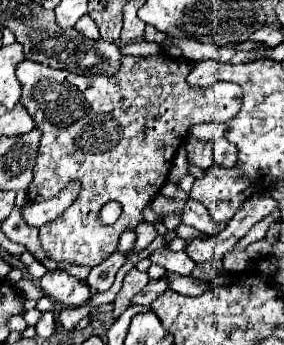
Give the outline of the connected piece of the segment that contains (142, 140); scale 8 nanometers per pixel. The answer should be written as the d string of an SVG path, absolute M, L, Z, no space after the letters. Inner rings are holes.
M160 53L160 55L154 55L154 57L126 57L124 55L120 59L120 69L114 75L74 75L70 71L52 69L52 67L48 67L44 63L36 63L36 61L20 63L20 67L16 69L16 75L18 75L20 83L22 83L22 97L20 97L20 101L24 105L28 105L28 113L32 117L36 117L36 127L40 127L40 131L44 131L44 139L40 141L40 155L38 155L36 167L34 167L34 181L28 187L30 201L44 201L44 199L50 199L52 195L58 195L66 187L66 183L72 181L72 179L80 179L82 181L80 199L76 199L76 203L72 203L72 207L68 207L68 211L60 219L40 227L40 241L42 241L42 247L48 253L50 259L54 259L54 261L72 261L72 263L86 265L86 267L96 267L96 265L104 263L116 251L120 235L124 231L134 231L138 227L138 223L144 221L142 211L150 205L150 201L158 195L162 185L168 181L168 175L170 175L170 169L172 169L172 159L176 157L178 147L188 137L190 127L198 125L198 123L226 123L226 121L230 121L230 119L234 119L238 115L238 111L242 107L242 89L240 86L230 83L213 84L207 89L190 86L186 83L186 77L192 71L192 67L194 67L194 63L190 63L190 61L182 59L182 57L178 57L178 59L170 57L166 53ZM108 201L118 201L122 205L122 215L120 215L120 219L114 225L102 225L98 221L98 213Z

